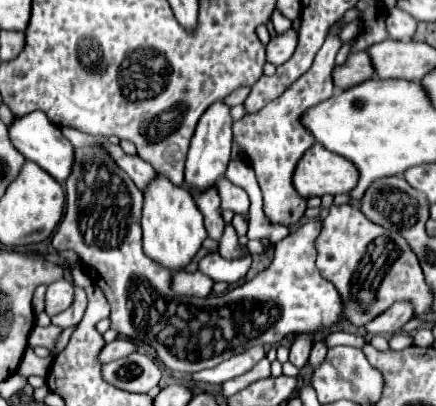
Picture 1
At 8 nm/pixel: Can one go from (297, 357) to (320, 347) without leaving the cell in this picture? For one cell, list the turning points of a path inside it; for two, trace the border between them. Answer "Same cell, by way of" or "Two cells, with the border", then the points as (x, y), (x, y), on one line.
Two cells, with the border (308, 363), (315, 341)

